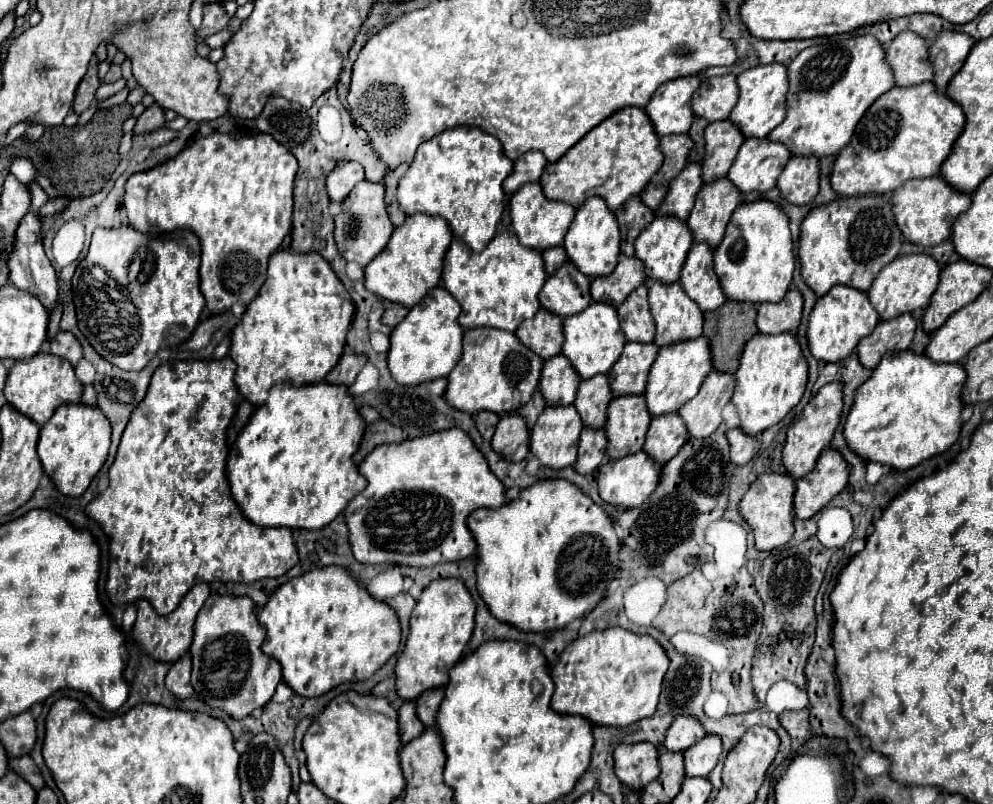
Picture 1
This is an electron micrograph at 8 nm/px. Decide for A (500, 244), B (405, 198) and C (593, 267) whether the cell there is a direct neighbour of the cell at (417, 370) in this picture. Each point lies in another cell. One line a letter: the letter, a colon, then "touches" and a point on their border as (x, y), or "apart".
A: touches (459, 307)
B: apart
C: apart

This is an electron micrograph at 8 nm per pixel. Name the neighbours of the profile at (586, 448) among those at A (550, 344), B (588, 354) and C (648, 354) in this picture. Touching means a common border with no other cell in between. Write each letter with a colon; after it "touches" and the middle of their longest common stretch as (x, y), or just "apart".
A: apart
B: apart
C: apart

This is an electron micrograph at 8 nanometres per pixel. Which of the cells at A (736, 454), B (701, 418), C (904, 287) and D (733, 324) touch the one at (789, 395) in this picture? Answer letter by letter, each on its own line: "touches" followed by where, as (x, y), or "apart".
A: touches (748, 433)
B: touches (734, 387)
C: apart
D: touches (741, 351)

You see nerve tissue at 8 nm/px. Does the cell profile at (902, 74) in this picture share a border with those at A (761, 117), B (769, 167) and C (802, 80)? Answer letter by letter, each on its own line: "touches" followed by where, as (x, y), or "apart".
A: apart
B: apart
C: touches (888, 66)

